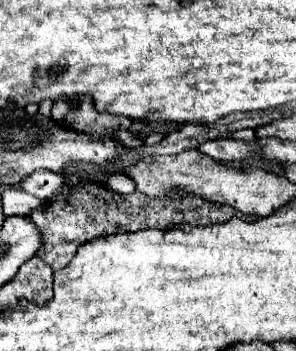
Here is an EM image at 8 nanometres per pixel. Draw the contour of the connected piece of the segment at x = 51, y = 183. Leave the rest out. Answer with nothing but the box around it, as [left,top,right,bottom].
[20,170,66,200]

